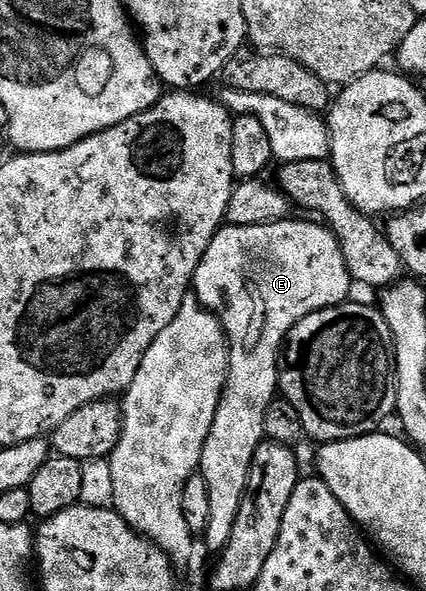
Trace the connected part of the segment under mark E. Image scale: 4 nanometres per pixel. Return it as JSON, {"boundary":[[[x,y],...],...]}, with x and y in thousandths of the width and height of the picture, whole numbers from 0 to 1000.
{"boundary":[[[681,369],[657,372],[643,379],[627,382],[521,382],[505,396],[505,403],[495,403],[495,416],[486,416],[486,423],[477,430],[477,437],[467,443],[467,450],[453,465],[448,482],[451,492],[458,496],[458,506],[467,509],[484,525],[498,528],[507,535],[514,547],[523,552],[528,569],[538,574],[538,631],[533,633],[533,646],[528,658],[519,668],[519,679],[509,689],[505,701],[505,714],[495,714],[495,728],[486,734],[486,748],[477,755],[477,768],[472,770],[472,788],[467,802],[486,816],[486,838],[495,849],[495,871],[486,876],[486,897],[477,909],[477,919],[500,932],[500,937],[516,937],[533,924],[533,917],[542,910],[542,895],[552,890],[552,876],[561,876],[561,856],[570,849],[570,836],[580,822],[580,802],[589,795],[589,775],[599,775],[599,761],[622,745],[622,729],[617,728],[617,701],[627,701],[627,687],[636,687],[636,680],[653,675],[655,651],[650,648],[650,606],[660,601],[660,591],[669,580],[669,572],[678,560],[690,555],[711,536],[725,535],[732,528],[746,528],[761,521],[784,521],[789,514],[808,514],[822,506],[819,492],[833,487],[833,475],[819,467],[815,447],[805,440],[805,426],[798,423],[798,413],[782,399],[782,394],[765,384],[761,377],[732,379],[725,372],[695,372]]]}

